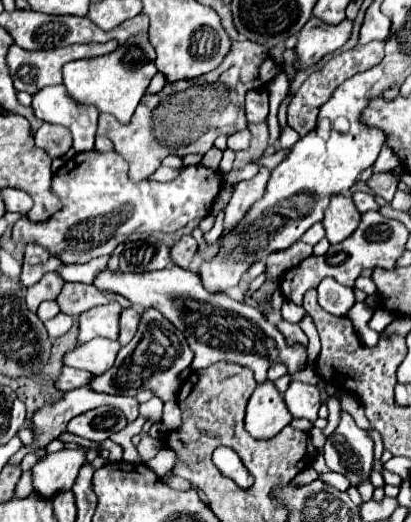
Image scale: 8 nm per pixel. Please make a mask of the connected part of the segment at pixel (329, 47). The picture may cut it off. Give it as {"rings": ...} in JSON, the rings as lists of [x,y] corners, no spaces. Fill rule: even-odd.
{"rings":[[[311,17],[299,31],[299,43],[295,47],[299,53],[299,67],[307,69],[315,65],[323,55],[343,47],[351,37],[351,29],[353,23],[349,19],[341,21],[339,25],[327,25],[317,17]]]}

